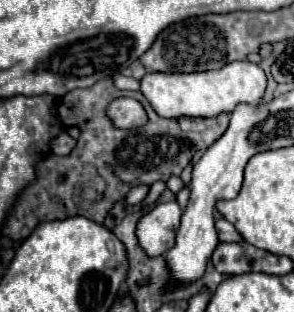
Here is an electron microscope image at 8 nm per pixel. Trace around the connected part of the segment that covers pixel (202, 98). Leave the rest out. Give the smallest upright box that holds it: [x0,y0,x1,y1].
[140,60,266,118]

